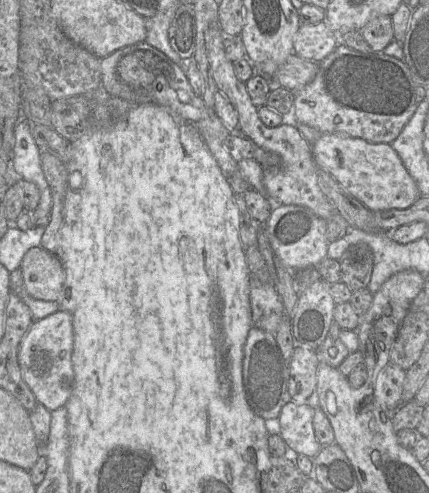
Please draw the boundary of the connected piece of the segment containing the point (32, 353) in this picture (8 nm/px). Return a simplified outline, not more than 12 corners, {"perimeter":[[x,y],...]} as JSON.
{"perimeter":[[73,318],[35,320],[20,342],[22,378],[50,412],[74,390]]}

